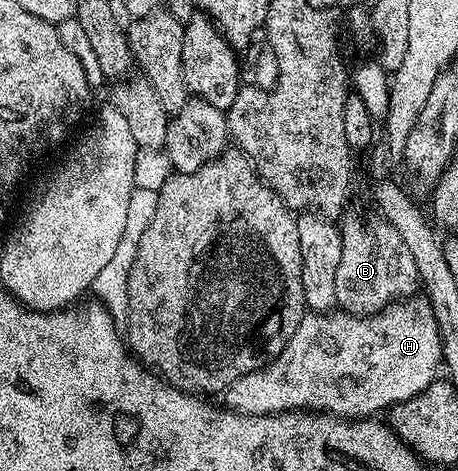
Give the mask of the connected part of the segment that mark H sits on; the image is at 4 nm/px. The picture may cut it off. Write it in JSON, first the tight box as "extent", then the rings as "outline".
{"extent":[224,298,442,420],"outline":[[[398,298],[374,316],[350,316],[341,310],[307,314],[278,356],[260,370],[236,378],[226,388],[224,404],[245,416],[309,410],[348,420],[370,418],[420,394],[436,379],[442,367],[442,339],[429,300]]]}

